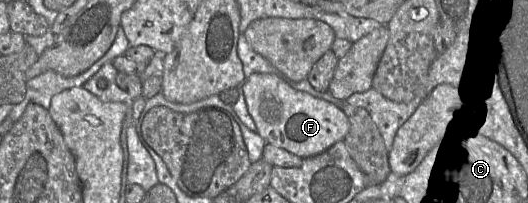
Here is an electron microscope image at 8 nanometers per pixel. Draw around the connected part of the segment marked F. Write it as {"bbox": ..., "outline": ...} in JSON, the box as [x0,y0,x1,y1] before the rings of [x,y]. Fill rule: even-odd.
{"bbox":[244,73,350,158],"outline":[[[254,73],[244,83],[248,111],[257,132],[267,141],[301,158],[308,158],[344,140],[350,129],[348,116],[335,104],[296,90],[275,74]]]}

